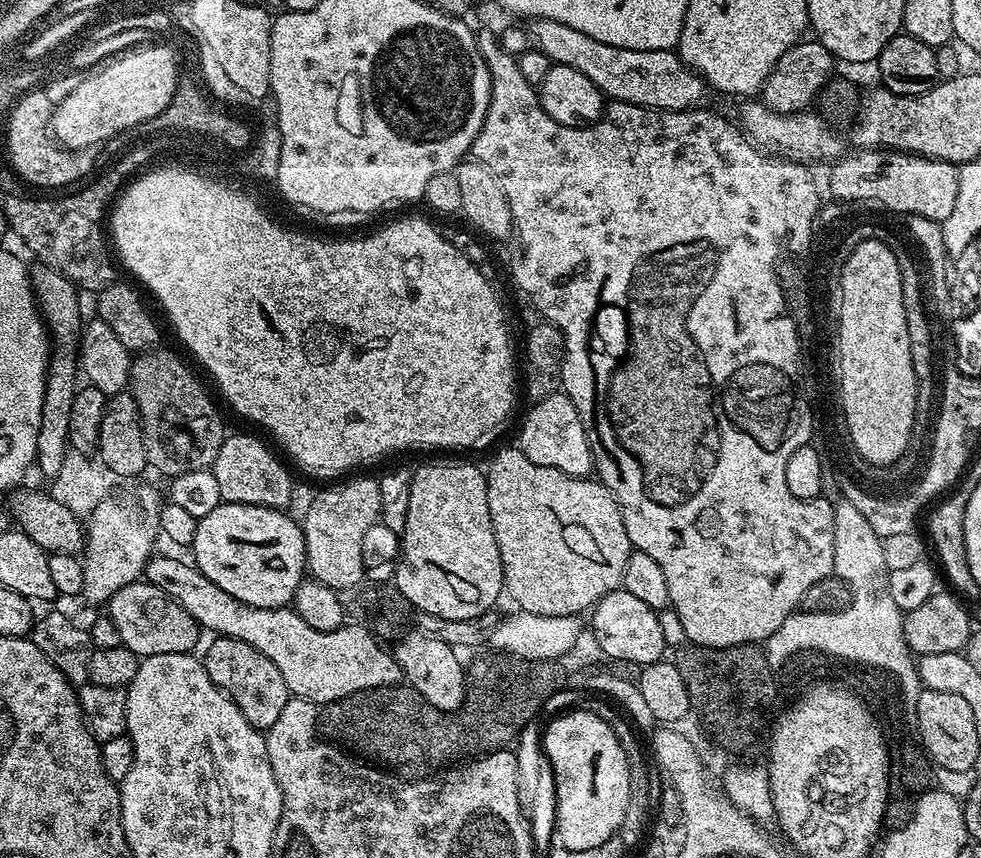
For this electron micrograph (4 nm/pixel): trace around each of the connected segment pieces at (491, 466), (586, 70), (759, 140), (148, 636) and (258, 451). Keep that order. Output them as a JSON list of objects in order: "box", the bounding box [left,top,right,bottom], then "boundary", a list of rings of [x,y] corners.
[{"box":[486,447,633,616],"boundary":[[[519,447],[504,448],[486,467],[490,522],[504,563],[506,596],[521,612],[543,616],[574,616],[587,613],[602,597],[624,583],[626,558],[633,552],[620,505],[599,479],[562,474],[550,466],[530,462]]]},{"box":[526,18,706,112],"boundary":[[[548,18],[529,19],[526,31],[531,47],[546,54],[553,64],[574,66],[574,70],[586,74],[586,78],[590,78],[590,82],[594,82],[594,86],[598,86],[609,101],[681,112],[684,108],[697,107],[706,93],[704,79],[688,68],[675,51],[610,46],[606,42],[598,42],[598,38],[590,38],[590,34],[582,34],[582,30],[574,30],[572,26]]]},{"box":[739,102,842,162],"boundary":[[[744,102],[741,104],[744,105],[740,108],[739,127],[744,135],[765,153],[775,154],[785,160],[797,162],[828,159],[831,161],[841,155],[842,149],[840,149],[839,142],[836,141],[835,134],[828,129],[828,124],[822,117],[815,116],[815,111],[805,110],[787,116],[770,110],[763,102]]]},{"box":[106,582,202,658],"boundary":[[[133,582],[122,586],[118,594],[107,597],[106,603],[106,615],[114,622],[121,645],[139,658],[154,654],[191,653],[202,635],[200,623],[177,600],[153,584]]]},{"box":[211,435,292,509],"boundary":[[[225,435],[218,450],[218,458],[211,466],[218,478],[221,501],[229,504],[249,504],[263,508],[287,509],[292,500],[292,476],[284,464],[263,444],[252,436]]]}]

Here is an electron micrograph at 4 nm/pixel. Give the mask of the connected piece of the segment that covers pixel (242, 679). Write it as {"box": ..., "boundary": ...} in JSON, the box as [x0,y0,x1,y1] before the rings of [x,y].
{"box":[202,636,290,730],"boundary":[[[216,636],[213,641],[213,644],[202,653],[206,674],[210,674],[215,684],[223,692],[228,693],[228,697],[238,706],[238,710],[242,710],[244,717],[255,728],[266,730],[274,726],[278,714],[282,714],[282,706],[286,706],[290,699],[286,678],[278,674],[278,666],[274,666],[274,662],[266,658],[266,654],[238,638]]]}

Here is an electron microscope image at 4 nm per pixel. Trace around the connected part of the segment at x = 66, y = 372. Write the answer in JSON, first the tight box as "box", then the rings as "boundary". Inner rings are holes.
{"box":[30,263,82,478],"boundary":[[[37,263],[31,269],[30,279],[32,291],[36,298],[36,307],[40,309],[40,317],[48,330],[54,347],[50,352],[48,372],[44,376],[44,401],[40,411],[40,429],[36,435],[36,459],[48,478],[55,478],[63,469],[69,455],[68,431],[70,430],[70,406],[74,406],[74,398],[78,391],[78,341],[82,331],[80,320],[80,300],[76,297],[77,285],[58,274],[53,268]]]}

